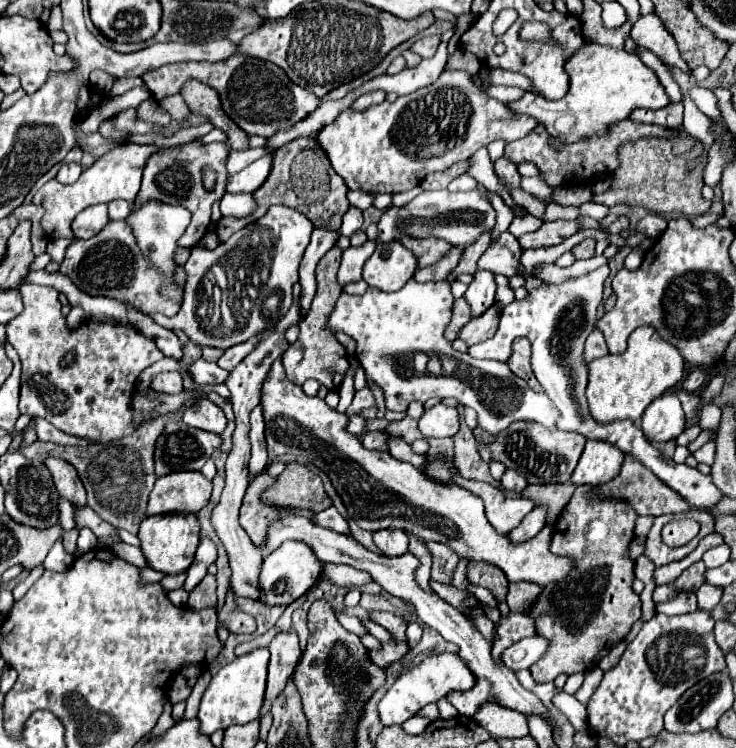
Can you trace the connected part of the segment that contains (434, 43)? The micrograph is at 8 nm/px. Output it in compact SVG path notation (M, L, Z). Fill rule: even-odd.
M432 35L432 37L424 37L424 39L416 41L410 49L414 53L418 53L422 59L426 59L426 57L432 57L436 53L438 45L440 45L440 37L438 35Z

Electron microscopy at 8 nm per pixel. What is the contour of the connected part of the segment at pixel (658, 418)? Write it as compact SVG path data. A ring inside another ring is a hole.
M662 395L642 415L642 431L652 441L670 441L684 431L686 415L676 395Z

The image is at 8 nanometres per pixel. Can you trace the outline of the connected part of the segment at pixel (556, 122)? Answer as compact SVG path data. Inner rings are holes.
M586 43L568 59L566 71L570 75L570 91L564 99L540 103L538 95L526 93L520 101L508 105L512 107L512 113L538 117L548 133L562 143L576 143L584 137L600 137L612 125L628 119L634 109L662 109L672 103L656 73L648 69L640 57L628 51L624 55L622 49Z

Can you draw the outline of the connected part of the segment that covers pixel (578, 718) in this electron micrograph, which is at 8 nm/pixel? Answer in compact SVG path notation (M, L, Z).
M561 690L554 698L553 703L569 719L575 730L581 731L587 728L586 706L580 703L575 696Z

